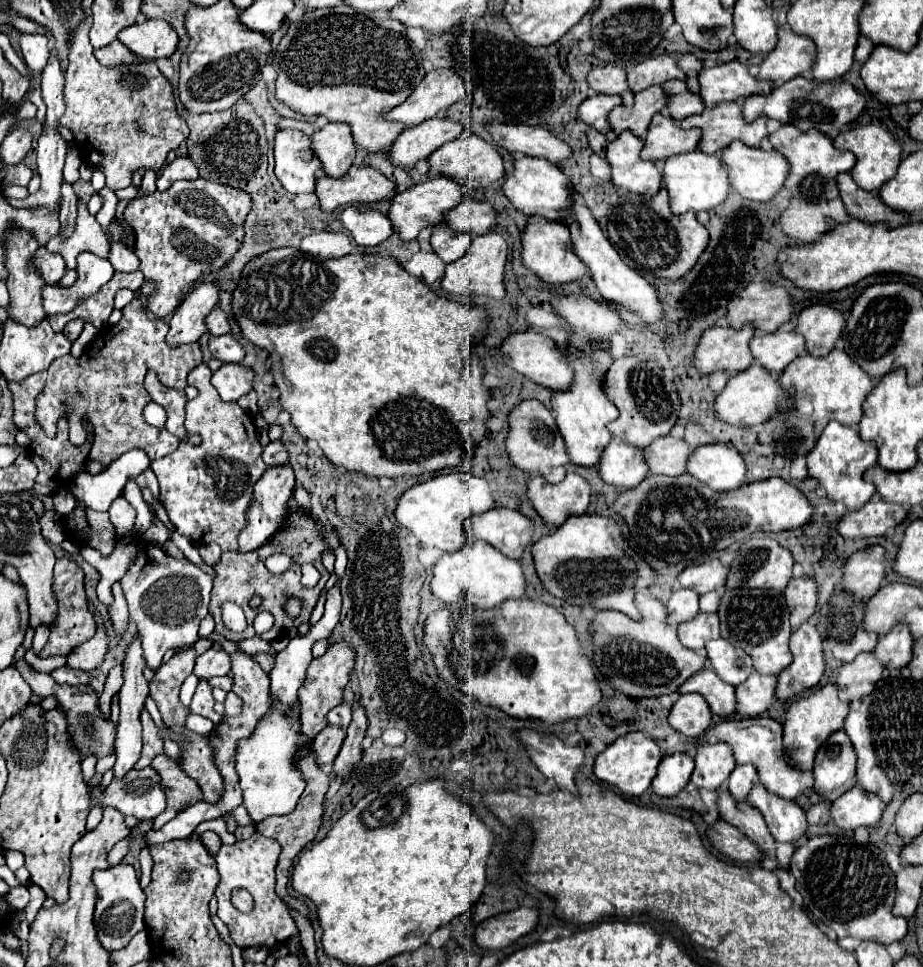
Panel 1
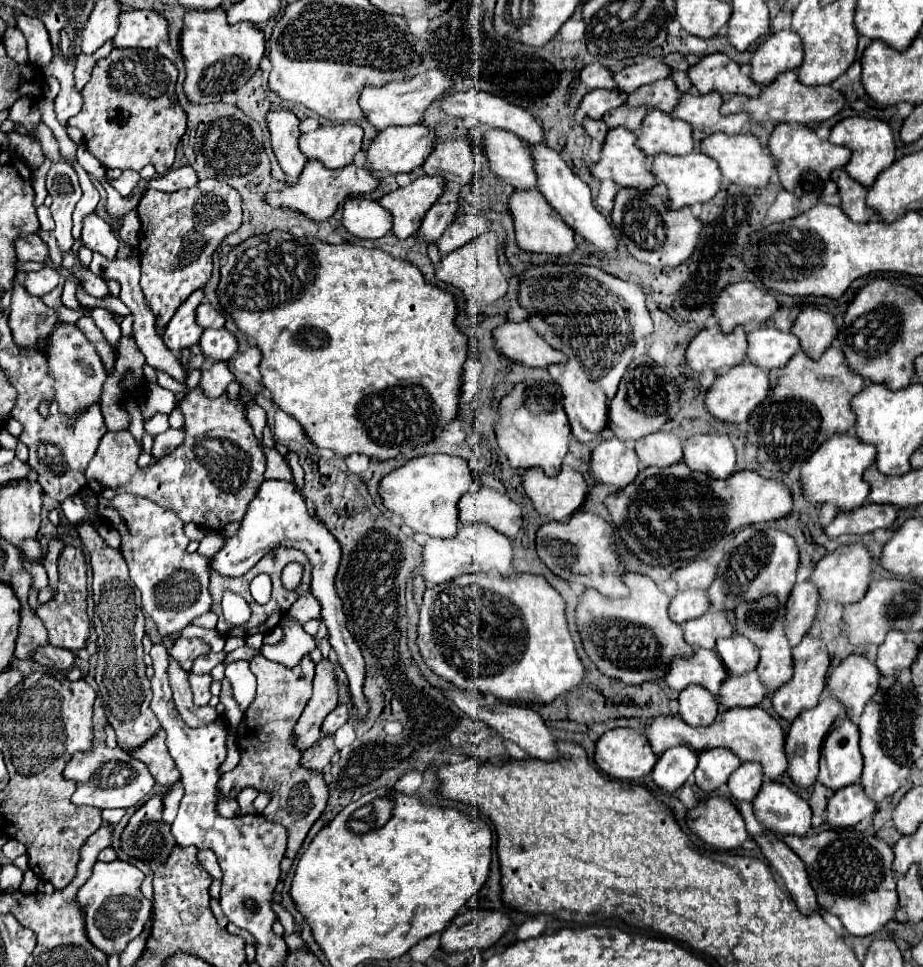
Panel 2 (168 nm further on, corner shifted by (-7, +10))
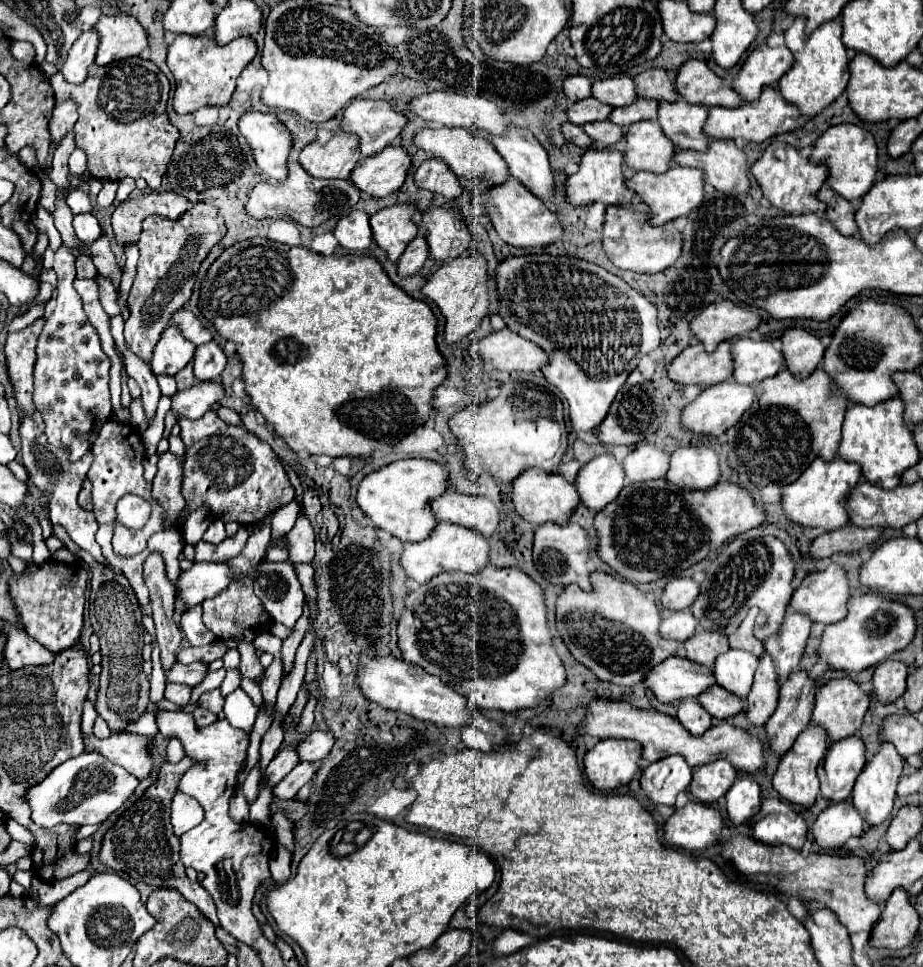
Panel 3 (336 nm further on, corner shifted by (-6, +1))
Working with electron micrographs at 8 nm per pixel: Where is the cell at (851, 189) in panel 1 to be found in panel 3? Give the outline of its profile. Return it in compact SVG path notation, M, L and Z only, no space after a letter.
M829 184L821 186L817 198L827 202L827 218L837 226L837 230L843 236L853 236L857 232L855 208L853 208L853 204L849 200L841 198Z

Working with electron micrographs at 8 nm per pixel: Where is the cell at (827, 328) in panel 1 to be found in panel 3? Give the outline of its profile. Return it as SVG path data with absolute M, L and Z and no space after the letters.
M789 328L781 336L787 368L799 378L807 378L823 360L825 346L823 342L807 330Z

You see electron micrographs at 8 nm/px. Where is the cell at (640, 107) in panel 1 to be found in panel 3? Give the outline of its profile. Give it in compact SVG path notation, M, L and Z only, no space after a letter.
M609 120L605 122L591 122L591 124L585 124L583 130L597 142L597 144L603 144L603 146L613 146L617 144L621 138L625 138L625 130Z

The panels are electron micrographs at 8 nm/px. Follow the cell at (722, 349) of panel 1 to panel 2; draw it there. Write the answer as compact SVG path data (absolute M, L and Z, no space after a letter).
M718 325L702 329L688 345L686 365L694 371L726 371L734 365L740 365L746 357L746 333L742 327L732 333L722 333Z

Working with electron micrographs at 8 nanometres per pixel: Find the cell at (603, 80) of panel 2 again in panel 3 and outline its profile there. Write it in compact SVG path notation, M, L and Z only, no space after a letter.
M569 76L569 78L565 78L563 90L565 90L569 100L577 102L577 100L583 100L583 98L591 96L591 84L593 82L587 76Z

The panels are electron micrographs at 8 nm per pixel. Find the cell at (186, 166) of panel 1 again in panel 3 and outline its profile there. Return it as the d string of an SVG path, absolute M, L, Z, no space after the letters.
M143 192L135 198L121 202L113 212L113 230L117 242L137 242L141 234L141 220L149 214L161 214L167 218L179 218L187 208L189 200L173 192Z

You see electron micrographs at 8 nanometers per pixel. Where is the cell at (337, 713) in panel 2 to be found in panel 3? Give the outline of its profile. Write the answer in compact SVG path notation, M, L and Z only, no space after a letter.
M315 730L311 734L305 736L305 740L299 744L297 752L301 756L301 760L309 760L309 762L317 762L317 760L323 760L329 750L333 748L333 732L329 730Z

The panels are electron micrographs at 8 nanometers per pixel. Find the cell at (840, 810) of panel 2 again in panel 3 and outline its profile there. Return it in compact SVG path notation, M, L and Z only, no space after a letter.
M851 800L829 804L811 828L815 842L821 848L841 848L851 836L861 836L865 832L865 820L857 814Z

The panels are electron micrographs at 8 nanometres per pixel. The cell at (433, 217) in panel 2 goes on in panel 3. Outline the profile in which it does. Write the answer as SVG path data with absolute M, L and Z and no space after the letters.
M419 234L413 242L409 242L405 252L401 254L401 258L399 258L399 274L401 276L417 274L427 258L429 258L429 246L425 246L425 238L421 238L421 234Z

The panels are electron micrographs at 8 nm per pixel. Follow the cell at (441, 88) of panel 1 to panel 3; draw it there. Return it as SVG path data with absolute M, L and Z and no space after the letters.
M353 100L343 112L341 126L361 138L361 154L367 158L393 144L407 122L391 100Z

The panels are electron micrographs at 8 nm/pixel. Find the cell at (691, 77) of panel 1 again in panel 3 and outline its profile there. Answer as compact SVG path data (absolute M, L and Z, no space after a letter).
M649 68L641 72L635 80L637 80L637 94L641 98L655 98L665 102L675 102L679 98L673 80L663 68Z

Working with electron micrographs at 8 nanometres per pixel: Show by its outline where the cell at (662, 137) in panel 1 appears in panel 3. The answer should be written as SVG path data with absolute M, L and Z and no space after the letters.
M641 120L627 128L625 162L635 170L665 172L671 168L677 146L665 138L659 122Z

